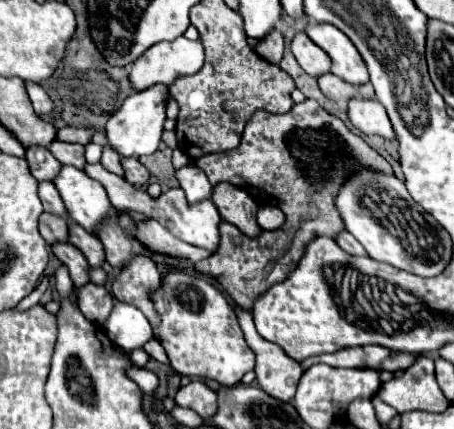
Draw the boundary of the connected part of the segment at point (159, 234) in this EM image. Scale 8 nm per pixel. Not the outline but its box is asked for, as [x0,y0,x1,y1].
[135,220,211,262]

